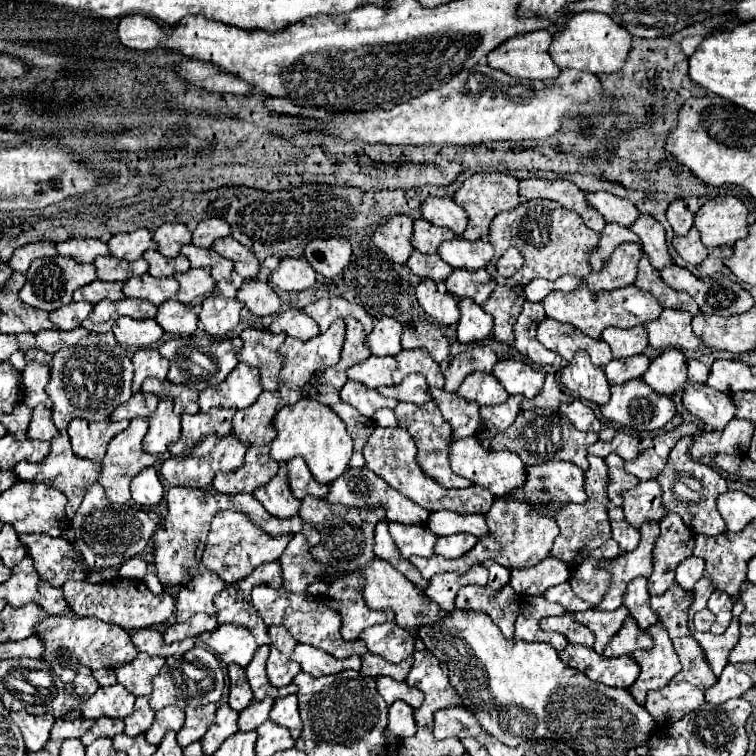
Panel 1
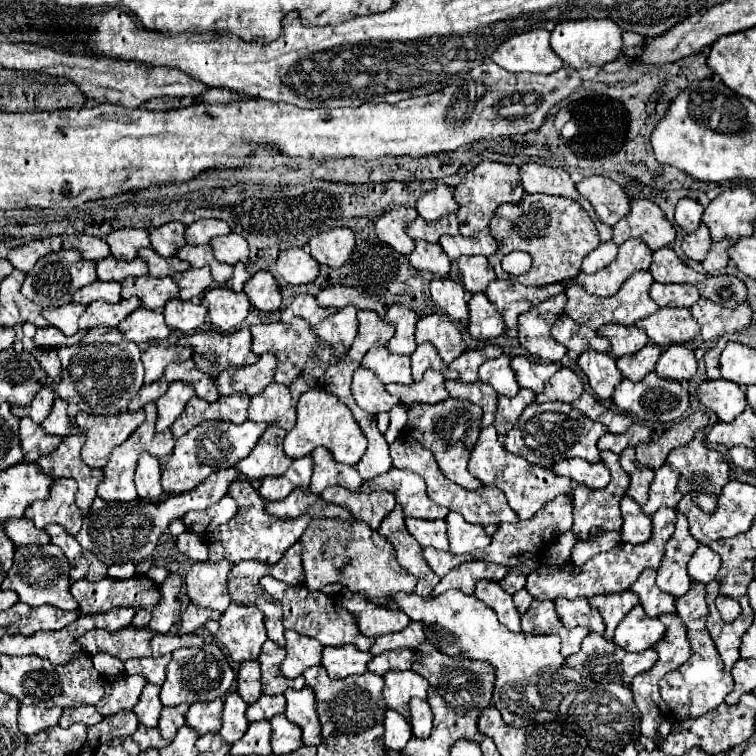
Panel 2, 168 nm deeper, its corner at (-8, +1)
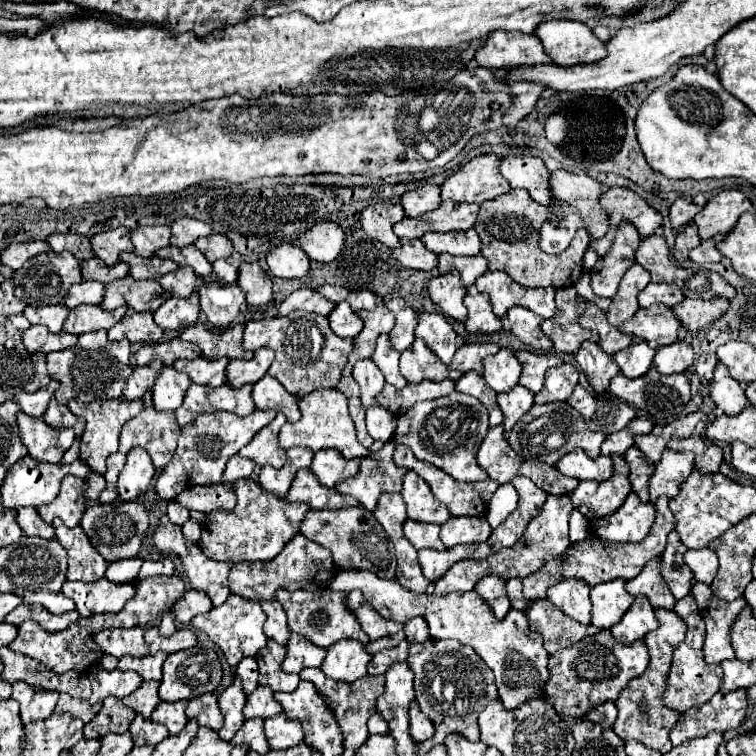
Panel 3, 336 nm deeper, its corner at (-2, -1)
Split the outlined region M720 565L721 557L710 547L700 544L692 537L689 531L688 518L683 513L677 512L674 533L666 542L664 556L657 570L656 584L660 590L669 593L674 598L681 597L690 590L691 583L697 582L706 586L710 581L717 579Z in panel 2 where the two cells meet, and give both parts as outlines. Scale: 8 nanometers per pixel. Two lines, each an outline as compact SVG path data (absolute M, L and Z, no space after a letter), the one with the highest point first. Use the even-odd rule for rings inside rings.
M677 512L674 533L666 542L664 556L657 570L656 584L661 591L677 598L690 590L693 580L688 575L687 566L700 545L689 531L688 518Z
M701 544L697 551L692 555L687 572L693 582L706 584L717 579L720 569L721 557L712 551L707 545Z

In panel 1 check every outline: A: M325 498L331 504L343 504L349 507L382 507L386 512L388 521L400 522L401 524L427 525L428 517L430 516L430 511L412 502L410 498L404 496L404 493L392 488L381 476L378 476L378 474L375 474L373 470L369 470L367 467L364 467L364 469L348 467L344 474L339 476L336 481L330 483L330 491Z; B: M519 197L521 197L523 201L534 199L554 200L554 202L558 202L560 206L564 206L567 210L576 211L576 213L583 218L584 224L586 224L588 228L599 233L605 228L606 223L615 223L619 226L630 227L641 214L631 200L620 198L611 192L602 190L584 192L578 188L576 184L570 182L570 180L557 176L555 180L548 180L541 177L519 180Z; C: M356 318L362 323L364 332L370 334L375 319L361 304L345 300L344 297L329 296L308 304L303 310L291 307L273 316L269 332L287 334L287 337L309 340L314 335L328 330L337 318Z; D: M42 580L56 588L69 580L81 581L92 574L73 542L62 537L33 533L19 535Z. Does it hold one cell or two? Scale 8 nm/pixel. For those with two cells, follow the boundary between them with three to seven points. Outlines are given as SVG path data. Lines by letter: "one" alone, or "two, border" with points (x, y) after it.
A: one
B: two, border (585, 192), (584, 197), (587, 202), (607, 222)
C: two, border (302, 311), (316, 322), (320, 332)
D: one

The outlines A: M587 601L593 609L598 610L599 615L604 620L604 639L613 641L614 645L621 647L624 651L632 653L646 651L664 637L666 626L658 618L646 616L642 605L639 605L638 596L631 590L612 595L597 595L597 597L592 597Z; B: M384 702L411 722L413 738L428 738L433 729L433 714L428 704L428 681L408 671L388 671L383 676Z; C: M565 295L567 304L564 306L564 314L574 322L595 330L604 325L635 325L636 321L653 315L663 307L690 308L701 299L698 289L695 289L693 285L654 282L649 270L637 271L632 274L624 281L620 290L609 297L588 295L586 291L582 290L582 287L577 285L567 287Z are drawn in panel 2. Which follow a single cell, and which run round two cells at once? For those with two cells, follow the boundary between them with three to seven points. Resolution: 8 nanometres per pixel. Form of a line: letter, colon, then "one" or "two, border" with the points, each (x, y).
A: two, border (638, 605), (636, 604), (617, 624), (612, 636), (613, 640)
B: two, border (426, 698), (414, 697), (408, 703), (408, 716), (410, 720)
C: two, border (654, 282), (649, 287), (649, 296), (660, 308)

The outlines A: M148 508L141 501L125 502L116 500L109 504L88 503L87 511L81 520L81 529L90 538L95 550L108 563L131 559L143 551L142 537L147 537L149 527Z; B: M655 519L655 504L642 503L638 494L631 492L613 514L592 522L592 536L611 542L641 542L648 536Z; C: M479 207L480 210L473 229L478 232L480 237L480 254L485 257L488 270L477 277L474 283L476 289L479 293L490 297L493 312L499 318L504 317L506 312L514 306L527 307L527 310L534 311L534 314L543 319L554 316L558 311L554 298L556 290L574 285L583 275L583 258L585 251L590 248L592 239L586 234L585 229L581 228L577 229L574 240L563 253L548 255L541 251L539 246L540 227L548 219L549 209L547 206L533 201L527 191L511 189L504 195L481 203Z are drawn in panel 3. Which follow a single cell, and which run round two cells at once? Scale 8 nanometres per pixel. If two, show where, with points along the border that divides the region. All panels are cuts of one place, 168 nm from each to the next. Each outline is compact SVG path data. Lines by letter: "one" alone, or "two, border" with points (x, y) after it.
A: one
B: one
C: two, border (488, 270), (504, 270), (516, 282), (526, 287), (553, 286), (556, 289)

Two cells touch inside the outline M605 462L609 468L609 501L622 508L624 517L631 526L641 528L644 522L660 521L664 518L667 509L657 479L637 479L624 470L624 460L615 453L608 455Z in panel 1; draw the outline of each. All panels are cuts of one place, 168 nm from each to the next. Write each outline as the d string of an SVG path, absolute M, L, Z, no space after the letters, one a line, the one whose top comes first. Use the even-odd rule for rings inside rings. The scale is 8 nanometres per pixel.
M618 454L608 455L605 458L605 462L609 468L610 481L607 489L609 501L621 507L624 502L622 493L625 490L635 488L641 480L637 479L633 474L629 474L627 470L624 470L624 460Z
M655 478L640 481L635 488L625 490L622 497L624 517L635 528L641 528L647 521L660 521L667 513L662 489Z

